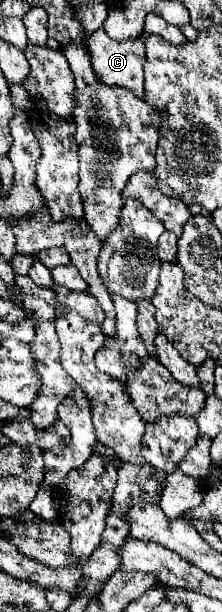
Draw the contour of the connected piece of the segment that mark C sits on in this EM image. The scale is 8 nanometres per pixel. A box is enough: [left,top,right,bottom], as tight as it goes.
[85,30,145,98]

